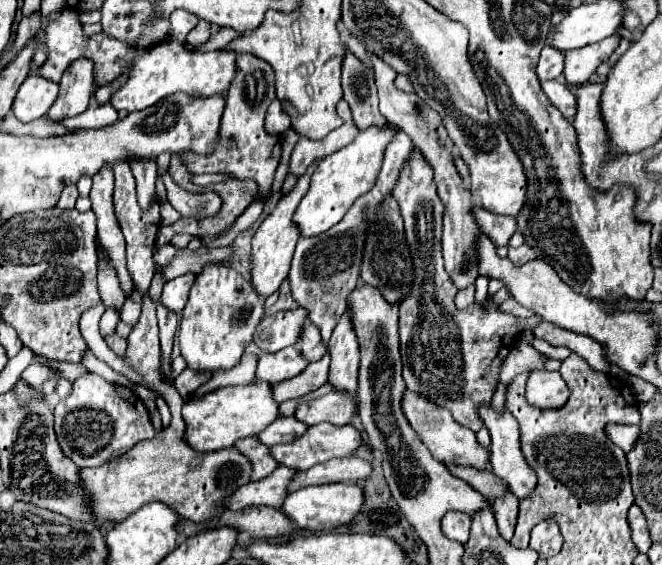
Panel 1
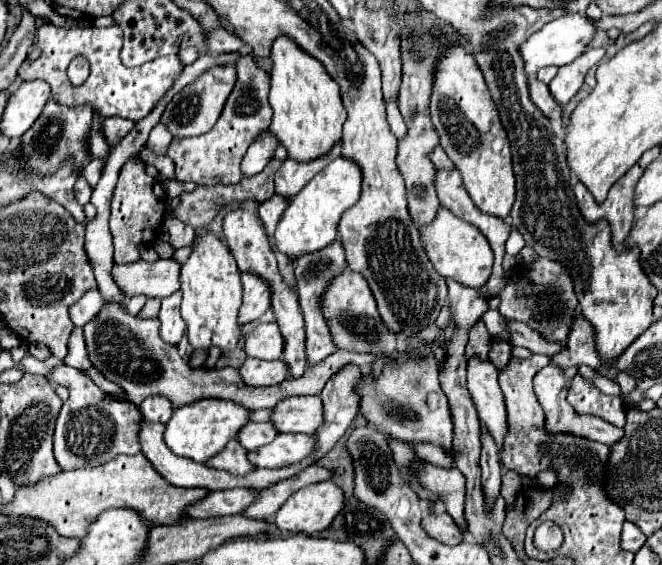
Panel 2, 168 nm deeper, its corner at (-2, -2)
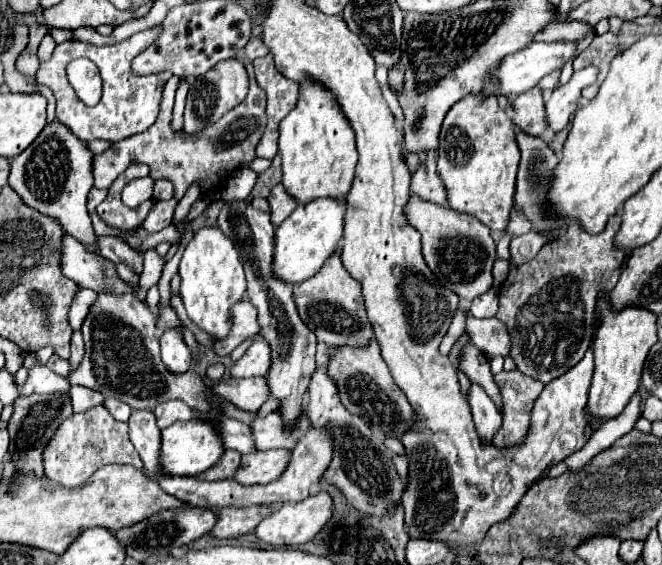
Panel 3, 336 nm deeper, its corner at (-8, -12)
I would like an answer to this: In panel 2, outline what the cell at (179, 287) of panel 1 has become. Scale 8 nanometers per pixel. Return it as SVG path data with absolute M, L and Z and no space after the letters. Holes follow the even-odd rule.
M181 290L161 300L161 310L159 310L161 338L169 344L179 344L185 332L185 320L179 314L179 304L181 304Z

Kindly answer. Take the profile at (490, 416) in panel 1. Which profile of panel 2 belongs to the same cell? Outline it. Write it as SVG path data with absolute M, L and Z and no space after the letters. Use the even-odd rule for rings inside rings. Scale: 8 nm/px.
M471 358L467 364L467 384L473 404L477 408L479 422L485 424L497 446L505 440L508 432L504 396L498 381L499 369L493 362Z

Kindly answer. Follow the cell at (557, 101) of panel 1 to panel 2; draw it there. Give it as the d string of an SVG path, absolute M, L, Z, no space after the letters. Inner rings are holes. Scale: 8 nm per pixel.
M529 78L529 92L531 92L531 100L535 102L535 106L549 118L559 122L561 114L563 114L563 106L549 94L549 86L543 84L537 78Z

